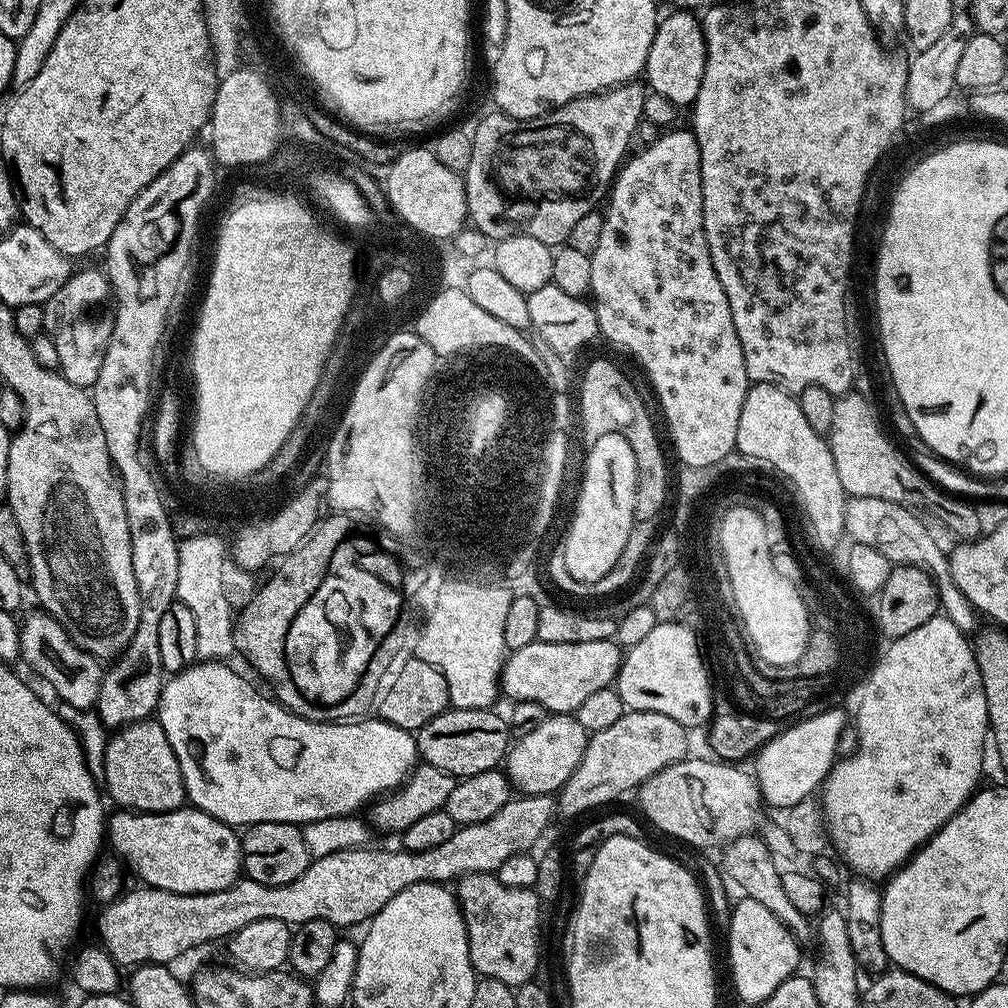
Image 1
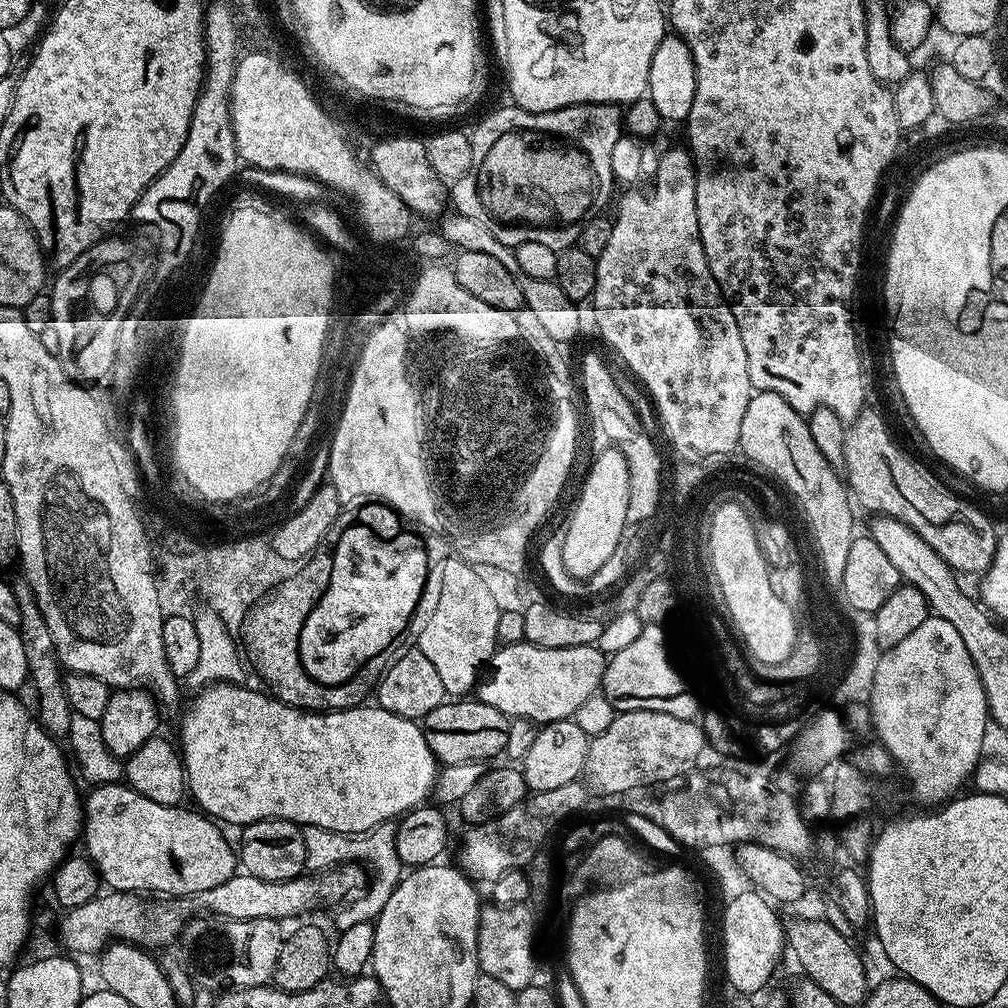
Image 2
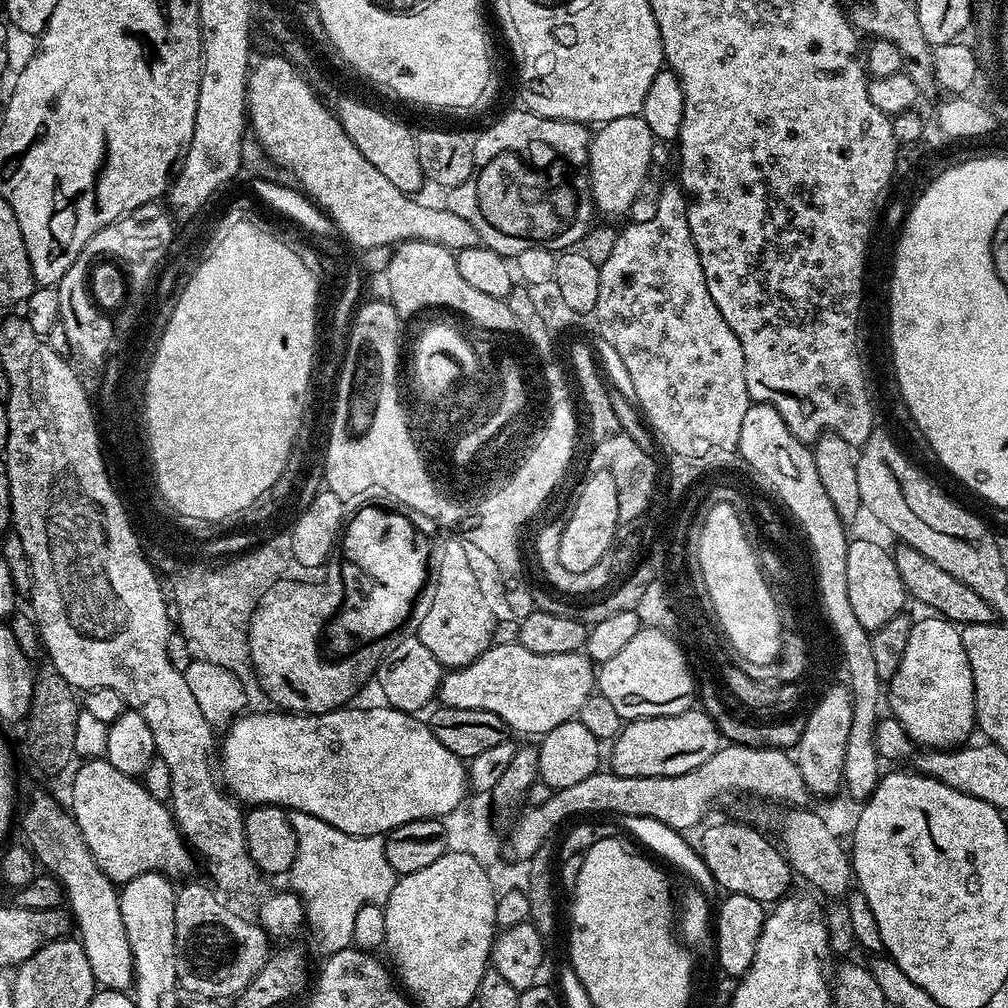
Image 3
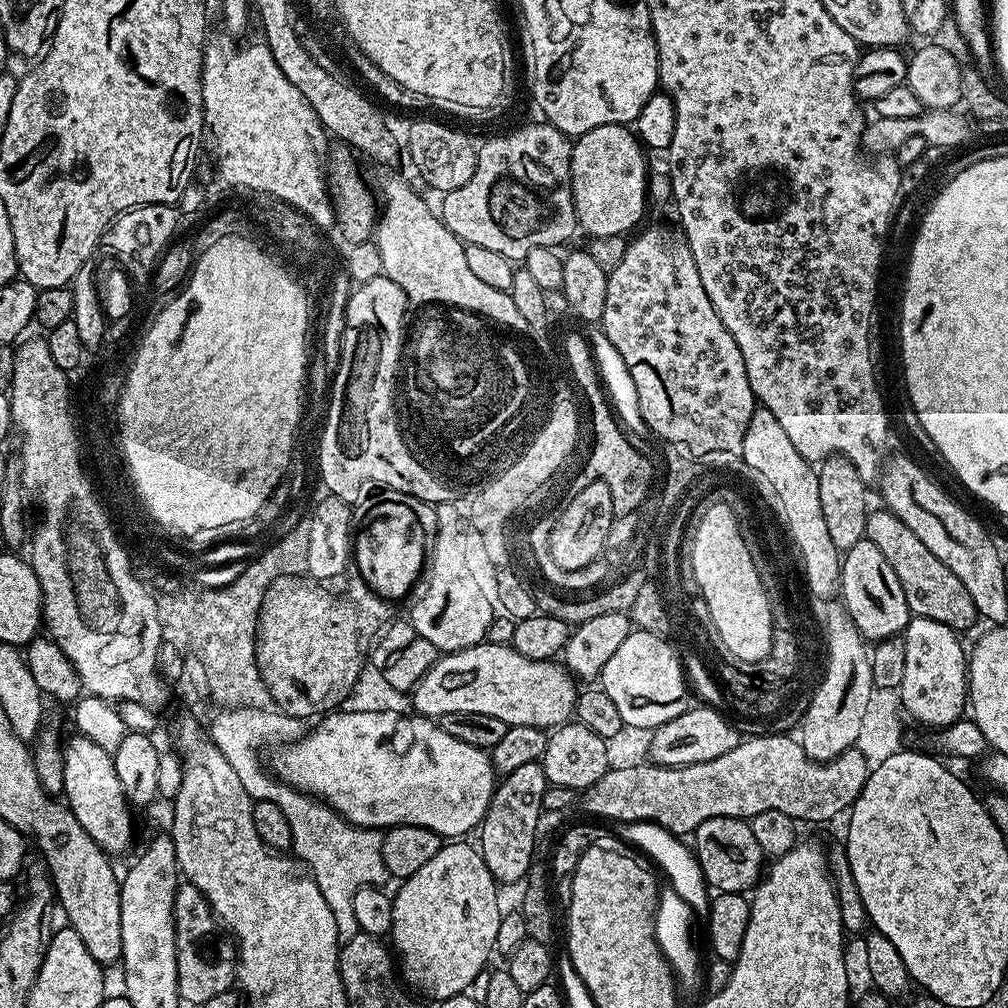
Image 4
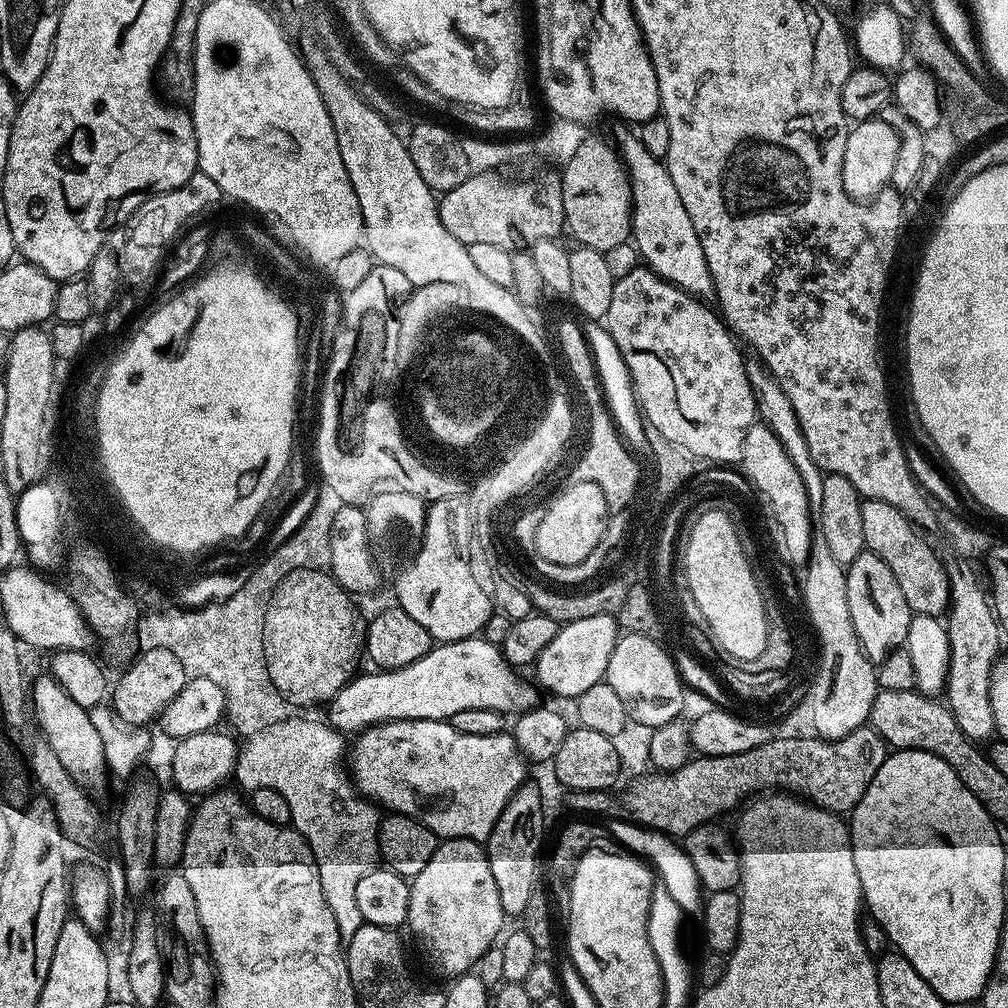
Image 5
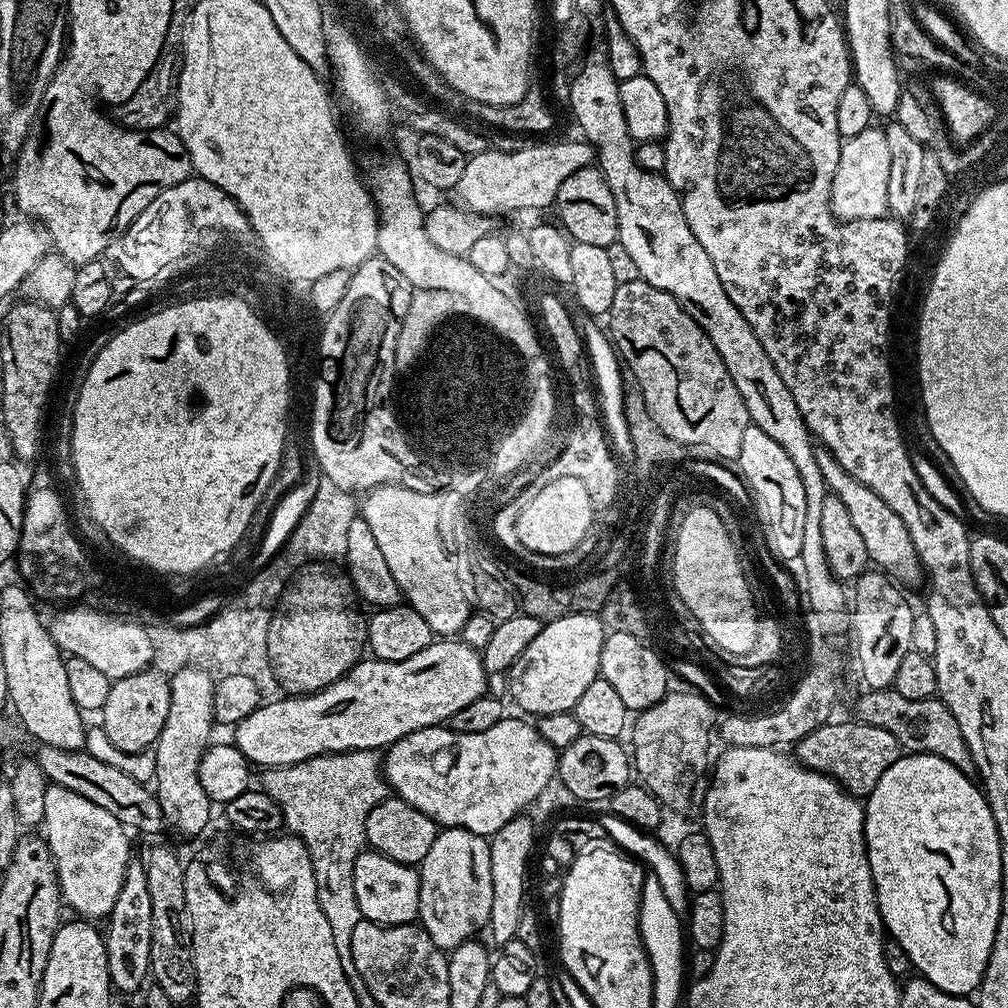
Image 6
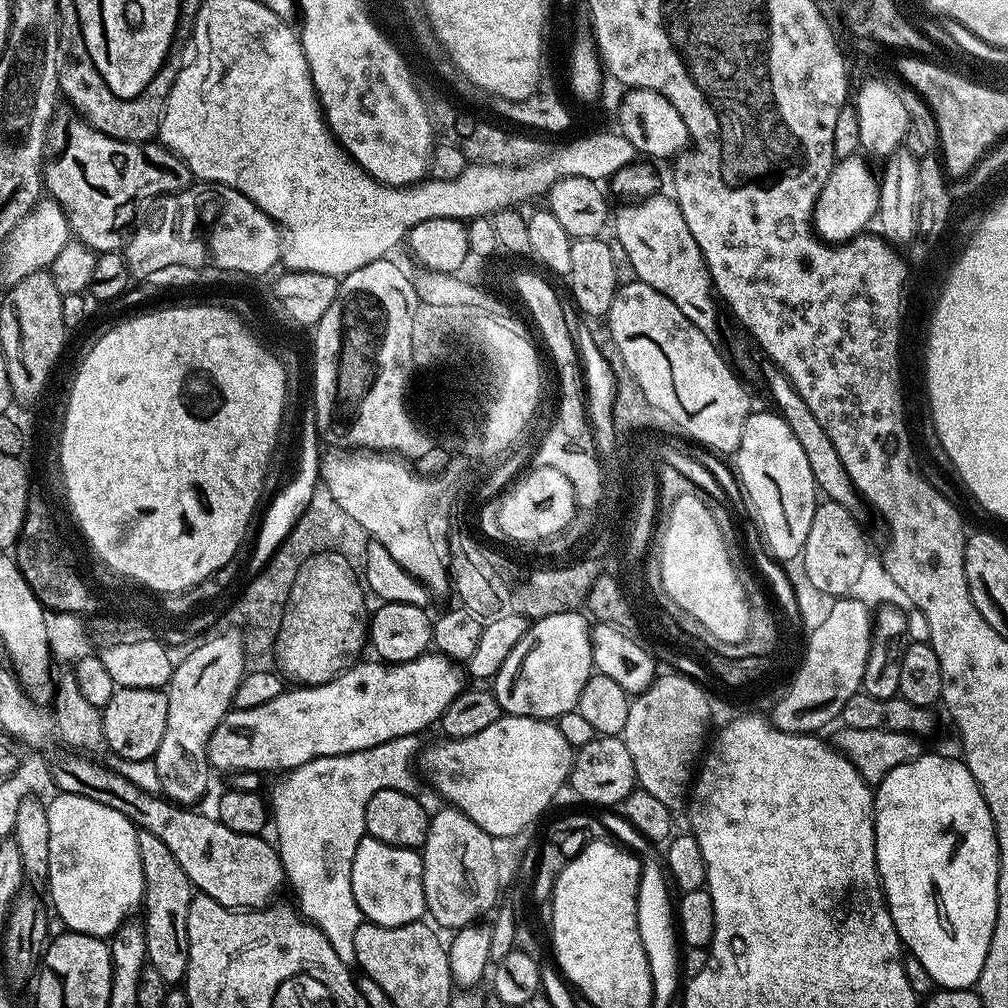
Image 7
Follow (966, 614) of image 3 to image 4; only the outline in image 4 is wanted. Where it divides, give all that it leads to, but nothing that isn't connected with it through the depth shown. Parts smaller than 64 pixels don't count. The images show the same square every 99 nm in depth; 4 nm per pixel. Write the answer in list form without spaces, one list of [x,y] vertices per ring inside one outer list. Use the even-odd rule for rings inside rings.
[[[887,510],[879,511],[869,511],[864,534],[882,550],[883,557],[890,562],[890,567],[906,596],[906,605],[911,615],[942,622],[942,626],[950,626],[956,633],[964,634],[964,631],[978,620],[974,598],[970,598],[966,586],[958,582],[958,577],[943,562],[934,558],[932,551],[914,535],[914,530],[910,530],[906,522],[902,522],[902,518]]]

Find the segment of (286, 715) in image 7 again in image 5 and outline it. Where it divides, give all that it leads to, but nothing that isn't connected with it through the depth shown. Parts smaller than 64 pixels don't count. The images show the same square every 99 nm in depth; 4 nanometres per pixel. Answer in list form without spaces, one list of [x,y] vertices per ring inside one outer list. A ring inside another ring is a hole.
[[[483,638],[455,640],[449,644],[440,642],[431,648],[418,662],[410,666],[372,670],[369,676],[357,675],[348,681],[342,690],[327,705],[327,723],[341,734],[359,734],[374,724],[384,724],[387,720],[447,720],[451,721],[458,710],[494,710],[505,714],[519,714],[537,707],[535,683],[523,680],[521,673],[506,662],[503,651],[497,645]]]

